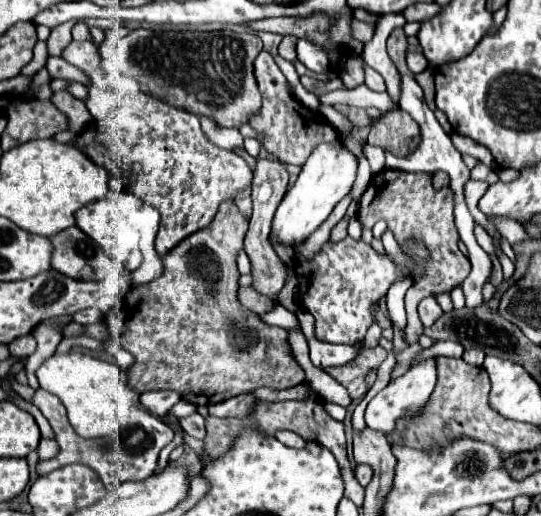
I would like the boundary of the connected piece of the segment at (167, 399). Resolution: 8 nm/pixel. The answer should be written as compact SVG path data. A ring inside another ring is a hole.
M148 391L140 395L140 403L158 417L164 417L174 403L180 401L180 395L176 391Z

